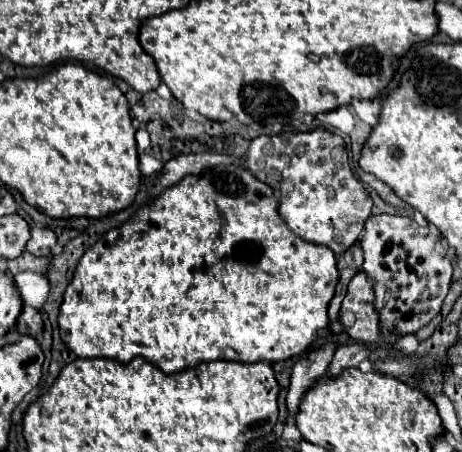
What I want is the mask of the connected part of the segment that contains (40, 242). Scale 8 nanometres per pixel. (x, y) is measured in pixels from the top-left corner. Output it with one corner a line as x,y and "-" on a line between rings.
34,226
30,230
32,238
26,244
26,250
34,256
52,256
52,250
56,246
56,234
50,228
38,228

